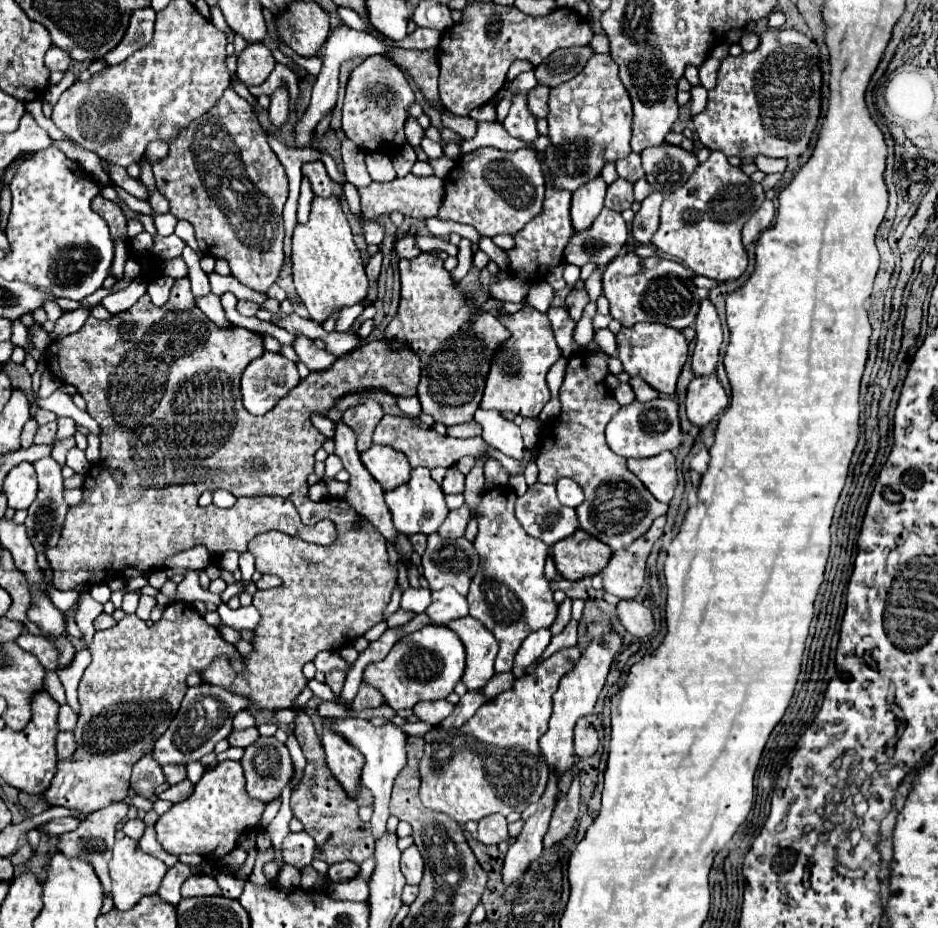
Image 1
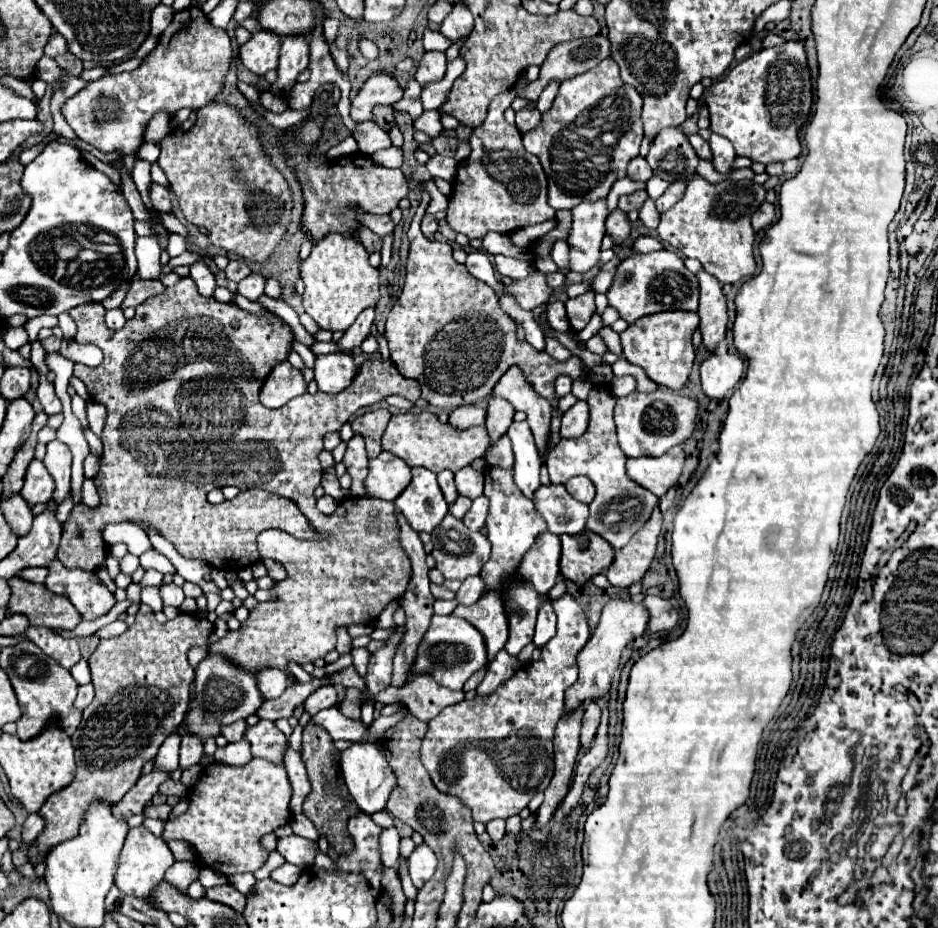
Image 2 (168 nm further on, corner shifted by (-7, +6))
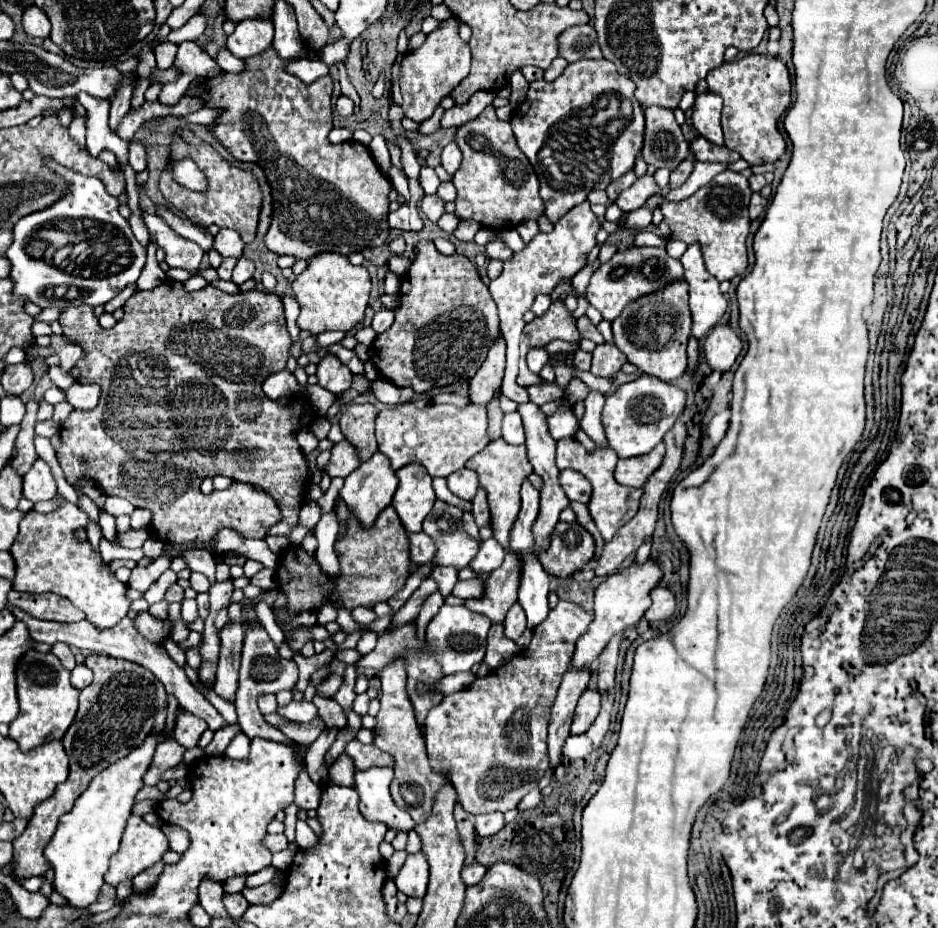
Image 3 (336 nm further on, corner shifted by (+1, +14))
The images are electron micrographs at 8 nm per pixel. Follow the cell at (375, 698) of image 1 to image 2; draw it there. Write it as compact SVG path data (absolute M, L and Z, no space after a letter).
M400 627L392 637L386 639L386 647L370 655L368 671L366 671L366 689L376 695L390 687L392 681L392 653L396 653L396 645L400 643Z

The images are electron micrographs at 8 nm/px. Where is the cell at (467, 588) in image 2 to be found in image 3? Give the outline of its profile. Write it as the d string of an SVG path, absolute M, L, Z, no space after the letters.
M488 539L480 543L480 551L478 555L472 559L470 569L474 569L476 573L490 573L494 569L498 569L504 561L506 551L502 549L502 545L496 539Z

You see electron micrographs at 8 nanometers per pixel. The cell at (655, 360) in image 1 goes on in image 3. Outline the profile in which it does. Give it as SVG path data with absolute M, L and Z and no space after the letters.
M684 279L652 291L624 307L620 317L612 321L614 343L626 355L628 363L636 365L642 373L654 375L660 381L674 381L686 371L686 345L690 339L690 309L688 309L688 283Z

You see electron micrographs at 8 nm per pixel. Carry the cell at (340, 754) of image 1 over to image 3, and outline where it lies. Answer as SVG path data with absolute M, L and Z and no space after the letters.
M370 769L366 773L356 771L356 791L360 795L360 813L374 823L384 823L396 833L410 833L416 823L412 817L400 809L390 797L392 769Z

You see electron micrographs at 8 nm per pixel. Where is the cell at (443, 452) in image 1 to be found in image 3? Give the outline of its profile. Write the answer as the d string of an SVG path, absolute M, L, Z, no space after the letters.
M412 401L384 409L376 417L376 439L378 439L378 449L390 459L390 465L394 471L408 463L420 463L426 467L426 471L432 477L448 477L450 473L458 471L464 467L464 463L474 457L478 451L482 451L492 439L488 437L488 417L486 417L486 407L482 405L466 405L466 407L456 407L456 405L426 405L424 409L414 407Z

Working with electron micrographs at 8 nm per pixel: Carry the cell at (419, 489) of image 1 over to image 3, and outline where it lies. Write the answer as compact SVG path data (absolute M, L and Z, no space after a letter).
M410 463L396 471L398 489L392 499L392 507L400 515L408 533L422 531L422 521L430 513L436 495L432 489L432 477L422 465Z

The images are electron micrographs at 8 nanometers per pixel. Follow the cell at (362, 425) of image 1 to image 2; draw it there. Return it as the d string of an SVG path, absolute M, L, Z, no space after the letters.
M376 409L376 411L368 411L362 417L356 417L350 425L354 429L354 433L362 435L366 439L366 451L368 457L376 457L382 447L380 447L380 437L386 429L390 421L390 411L386 409Z

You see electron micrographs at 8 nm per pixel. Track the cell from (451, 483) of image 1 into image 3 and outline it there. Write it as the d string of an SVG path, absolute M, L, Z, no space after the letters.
M460 469L448 477L448 489L466 501L472 501L478 491L478 477L470 469Z

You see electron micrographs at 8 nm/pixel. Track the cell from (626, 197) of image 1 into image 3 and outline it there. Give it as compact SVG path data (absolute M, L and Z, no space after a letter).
M644 175L644 177L640 177L632 187L628 187L626 191L620 193L620 197L616 199L616 205L618 205L622 211L630 213L630 211L640 209L650 197L658 195L660 191L662 191L662 189L656 185L654 177L652 177L652 175Z

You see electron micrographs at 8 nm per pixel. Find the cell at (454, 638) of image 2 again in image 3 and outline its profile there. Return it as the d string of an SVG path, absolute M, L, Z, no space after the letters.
M452 605L440 607L438 615L426 627L426 639L446 675L452 675L458 671L470 671L472 665L482 663L484 653L486 653L486 635L488 635L490 625L492 623L486 615L474 613L464 605L462 607L452 607Z

